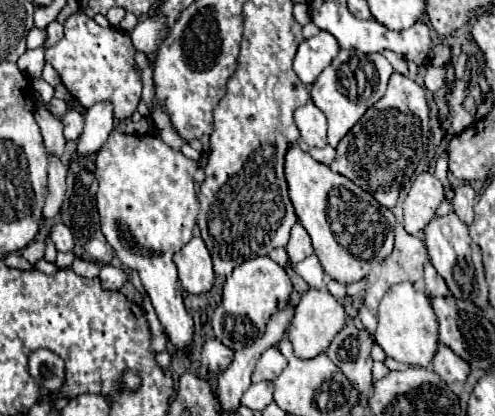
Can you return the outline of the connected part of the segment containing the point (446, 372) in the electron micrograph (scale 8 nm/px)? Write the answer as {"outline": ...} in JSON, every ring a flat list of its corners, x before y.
{"outline":[[442,345,438,347,434,359,432,359,432,369,434,373,438,373,448,385,450,383,464,383,468,373,470,373,470,365,464,359,458,359,458,355,454,355,454,351,450,351,450,347]]}

